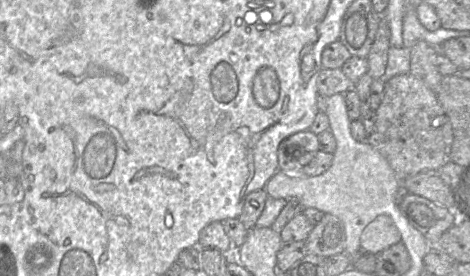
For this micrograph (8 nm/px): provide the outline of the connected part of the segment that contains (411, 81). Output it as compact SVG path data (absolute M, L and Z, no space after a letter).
M412 73L396 75L385 82L383 99L375 114L374 131L367 142L387 159L401 182L420 172L436 172L450 161L454 140L450 118L436 93Z

